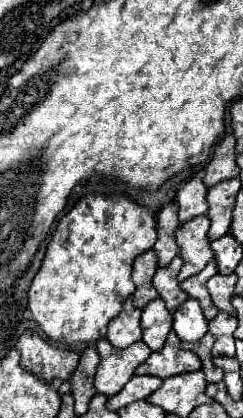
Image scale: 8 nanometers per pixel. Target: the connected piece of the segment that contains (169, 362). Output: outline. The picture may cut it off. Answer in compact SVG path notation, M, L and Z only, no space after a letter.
M172 331L166 339L164 349L154 351L138 369L136 375L156 375L156 377L172 377L188 371L202 369L202 361L192 351L182 351L176 333Z

